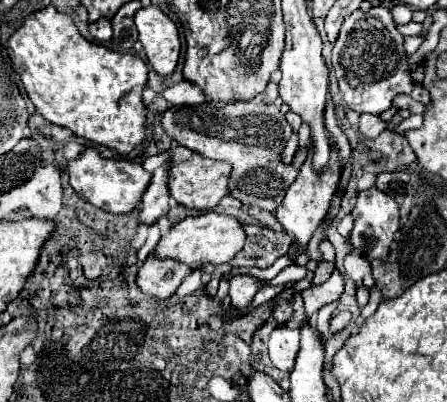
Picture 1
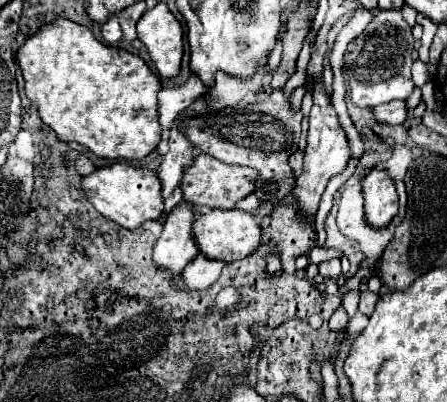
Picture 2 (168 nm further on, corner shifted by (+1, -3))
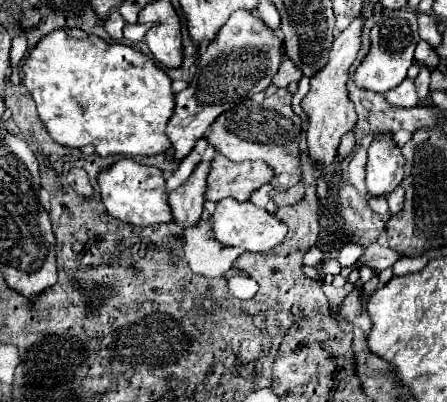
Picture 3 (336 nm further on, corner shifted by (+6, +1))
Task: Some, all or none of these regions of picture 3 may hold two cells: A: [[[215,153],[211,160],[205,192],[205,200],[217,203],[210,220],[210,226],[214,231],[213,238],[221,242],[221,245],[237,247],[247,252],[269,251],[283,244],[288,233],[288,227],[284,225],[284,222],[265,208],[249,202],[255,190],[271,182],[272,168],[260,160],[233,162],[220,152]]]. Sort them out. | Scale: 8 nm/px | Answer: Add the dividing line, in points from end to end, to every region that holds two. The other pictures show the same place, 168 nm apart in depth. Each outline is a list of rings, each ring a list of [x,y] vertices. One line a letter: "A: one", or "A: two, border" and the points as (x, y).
A: two, border (248, 201), (238, 201), (234, 197), (229, 196), (223, 197), (217, 203)

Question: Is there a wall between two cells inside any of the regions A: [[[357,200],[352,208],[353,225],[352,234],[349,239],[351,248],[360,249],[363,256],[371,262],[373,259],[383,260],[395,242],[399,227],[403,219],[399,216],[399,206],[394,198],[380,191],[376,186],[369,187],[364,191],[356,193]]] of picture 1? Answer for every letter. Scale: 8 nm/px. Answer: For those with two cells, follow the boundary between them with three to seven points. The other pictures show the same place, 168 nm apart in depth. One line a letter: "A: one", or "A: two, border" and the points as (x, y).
A: one

